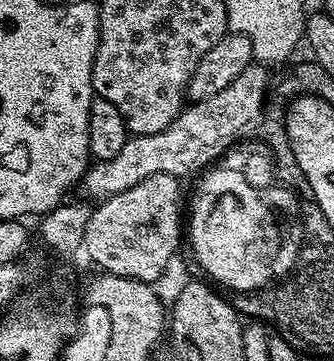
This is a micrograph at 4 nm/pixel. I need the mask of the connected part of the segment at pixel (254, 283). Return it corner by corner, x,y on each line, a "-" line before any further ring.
208,170
204,177
201,189
199,185
196,190
198,193
193,201
193,214
190,217
188,214
187,217
187,241
193,244
194,255
197,256
198,263
205,268
204,276
214,277
209,279
218,286
226,285
229,289
237,289
233,291
263,289
284,278
298,264
298,250
303,244
303,225
299,220
296,199
277,185
264,190
249,186
241,175
231,171
212,173

